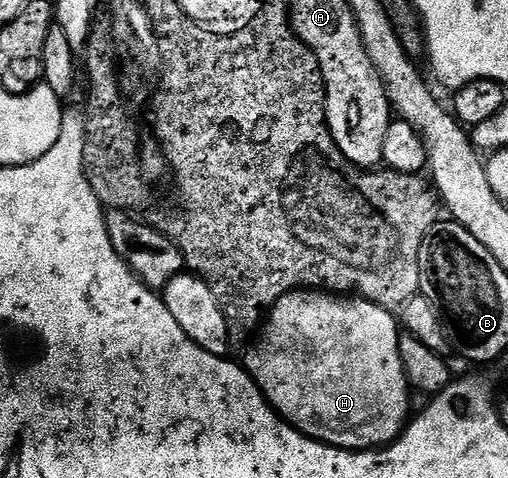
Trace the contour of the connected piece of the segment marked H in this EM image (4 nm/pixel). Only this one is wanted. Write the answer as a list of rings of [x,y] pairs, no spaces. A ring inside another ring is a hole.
[[[296,290],[293,292],[287,292],[284,296],[280,296],[278,302],[272,306],[269,310],[269,315],[266,317],[265,323],[258,329],[257,335],[254,337],[253,345],[255,348],[248,347],[247,360],[245,359],[245,367],[247,372],[252,378],[255,379],[255,385],[262,390],[267,401],[271,404],[272,408],[287,421],[293,428],[298,428],[300,432],[304,432],[306,436],[312,436],[314,440],[319,440],[323,444],[331,444],[335,448],[349,448],[352,450],[378,450],[388,444],[393,443],[398,436],[403,432],[405,425],[409,420],[409,385],[407,382],[407,375],[403,369],[403,363],[401,362],[401,354],[399,353],[399,337],[401,335],[400,325],[397,323],[390,311],[381,306],[377,306],[371,300],[364,300],[362,298],[356,298],[351,294],[332,294],[326,290]]]

